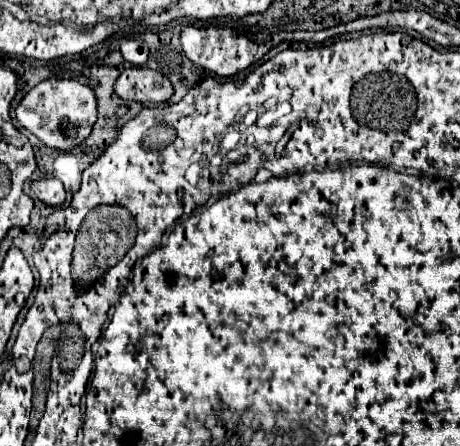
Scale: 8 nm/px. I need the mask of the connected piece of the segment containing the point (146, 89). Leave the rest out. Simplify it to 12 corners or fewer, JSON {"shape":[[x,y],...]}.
{"shape":[[145,66],[125,68],[115,82],[123,100],[161,104],[169,78]]}

